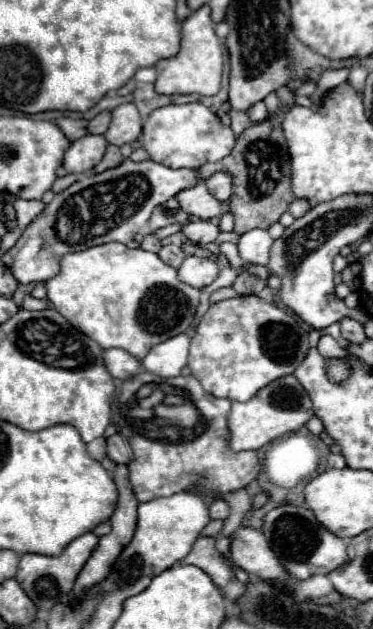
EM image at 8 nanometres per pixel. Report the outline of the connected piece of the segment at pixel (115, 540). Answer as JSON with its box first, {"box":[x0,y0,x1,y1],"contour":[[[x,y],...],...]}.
{"box":[68,465,138,599],"contour":[[[116,465],[116,469],[114,469],[114,481],[116,481],[116,487],[118,487],[118,505],[116,505],[114,515],[110,517],[112,531],[110,531],[108,535],[100,537],[98,547],[92,551],[90,559],[86,561],[84,569],[80,571],[80,575],[78,575],[78,579],[76,579],[76,585],[74,585],[74,591],[70,593],[68,599],[76,599],[84,589],[88,589],[88,587],[100,583],[100,581],[108,575],[110,565],[118,559],[120,551],[132,541],[132,535],[134,535],[134,531],[136,531],[136,521],[138,521],[136,509],[138,509],[138,501],[136,501],[134,495],[132,495],[132,489],[130,489],[130,483],[128,483],[128,467],[126,467],[126,465]]]}

